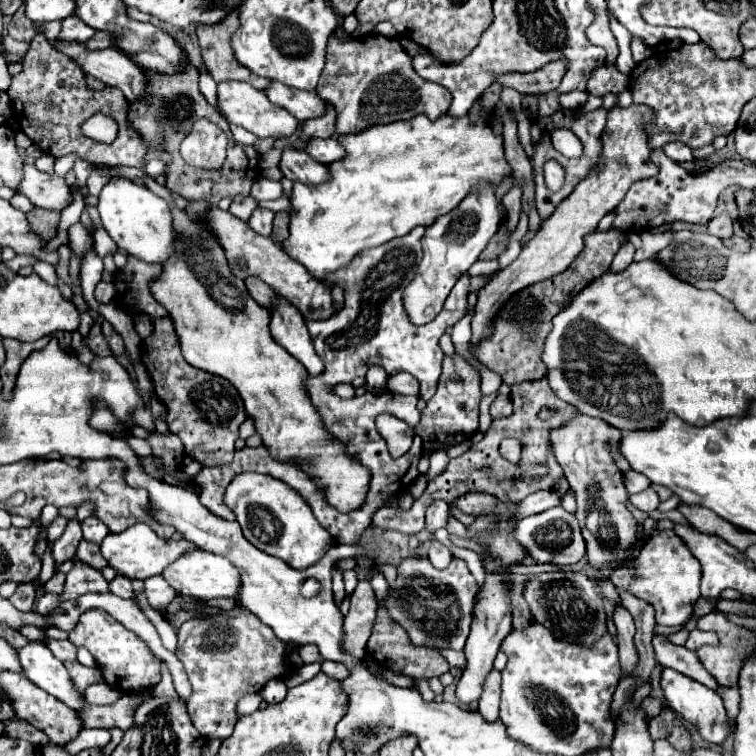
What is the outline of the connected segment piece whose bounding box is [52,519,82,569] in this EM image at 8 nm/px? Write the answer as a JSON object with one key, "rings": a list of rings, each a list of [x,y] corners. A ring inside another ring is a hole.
{"rings":[[[70,519],[70,521],[68,521],[66,531],[62,533],[62,537],[52,545],[52,559],[54,559],[56,569],[58,569],[64,561],[74,559],[80,539],[82,539],[80,521],[78,521],[78,519]]]}

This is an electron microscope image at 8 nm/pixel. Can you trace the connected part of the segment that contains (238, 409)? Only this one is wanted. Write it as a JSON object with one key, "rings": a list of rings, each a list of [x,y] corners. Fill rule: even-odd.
{"rings":[[[168,317],[152,319],[152,325],[154,329],[150,335],[150,351],[142,351],[140,357],[154,381],[156,397],[168,409],[166,423],[170,433],[178,435],[184,443],[186,455],[200,461],[204,467],[230,465],[236,451],[234,441],[238,439],[238,427],[248,417],[242,397],[228,379],[186,363]]]}

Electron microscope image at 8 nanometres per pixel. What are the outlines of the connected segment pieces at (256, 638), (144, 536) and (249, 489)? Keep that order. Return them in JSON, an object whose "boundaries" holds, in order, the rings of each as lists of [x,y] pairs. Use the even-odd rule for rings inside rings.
{"boundaries":[[[[244,607],[218,615],[208,615],[206,619],[190,619],[178,629],[176,657],[182,661],[192,685],[192,695],[186,699],[186,707],[200,735],[208,739],[226,739],[232,735],[238,699],[246,693],[260,691],[270,679],[286,679],[294,671],[284,649],[286,643],[280,641],[270,627],[266,627],[254,613],[246,611]]],[[[136,523],[134,527],[128,527],[122,533],[110,533],[106,535],[106,539],[100,543],[102,549],[102,557],[108,561],[110,567],[114,567],[118,573],[130,577],[130,579],[146,579],[152,575],[160,575],[164,571],[164,567],[168,563],[172,563],[180,551],[188,551],[194,549],[192,543],[182,541],[172,541],[172,539],[160,539],[158,535],[154,535],[154,531],[150,529],[150,525],[146,523]]],[[[260,473],[236,475],[226,489],[226,505],[234,509],[244,537],[264,553],[284,559],[294,569],[308,569],[332,547],[330,533],[314,519],[310,505],[286,483]]]]}

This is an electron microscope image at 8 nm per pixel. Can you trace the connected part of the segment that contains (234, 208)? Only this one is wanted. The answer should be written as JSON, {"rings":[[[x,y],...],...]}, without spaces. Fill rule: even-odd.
{"rings":[[[249,196],[249,200],[244,200],[243,202],[232,202],[230,205],[230,213],[234,215],[234,217],[238,217],[238,219],[242,219],[242,221],[248,221],[248,217],[250,217],[250,213],[254,211],[258,207],[257,201]]]}

